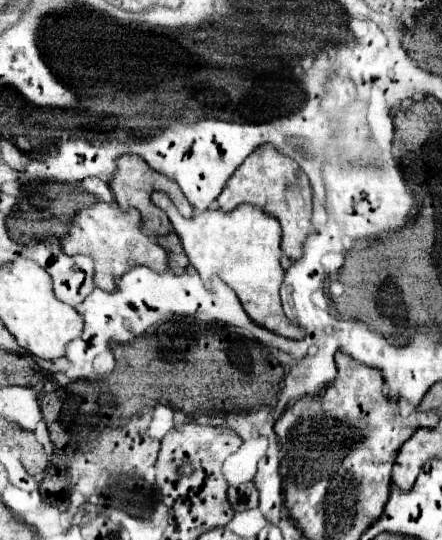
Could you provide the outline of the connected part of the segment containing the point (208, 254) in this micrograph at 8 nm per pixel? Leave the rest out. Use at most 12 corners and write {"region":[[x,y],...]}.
{"region":[[164,193],[190,265],[220,277],[256,325],[288,339],[278,291],[282,229],[258,207],[184,219]]}

